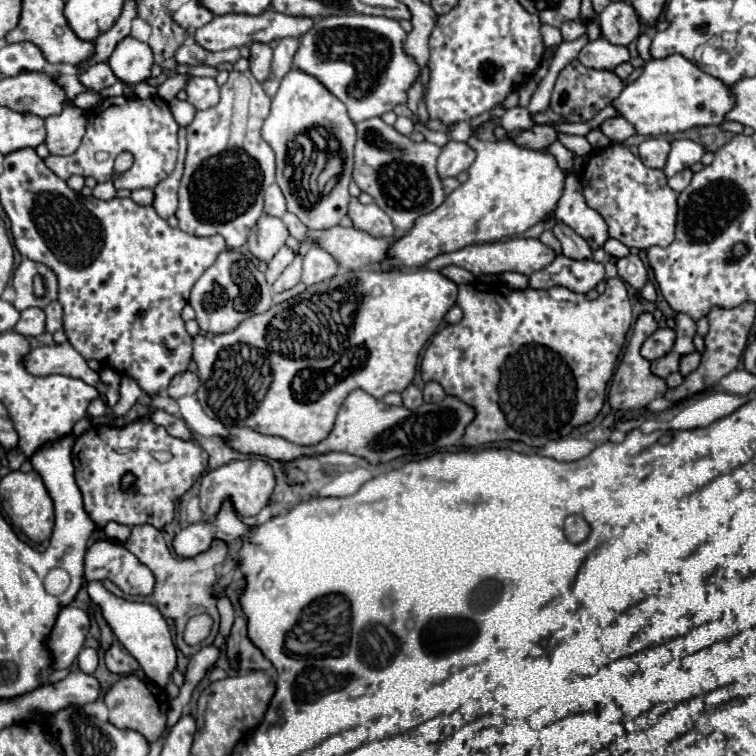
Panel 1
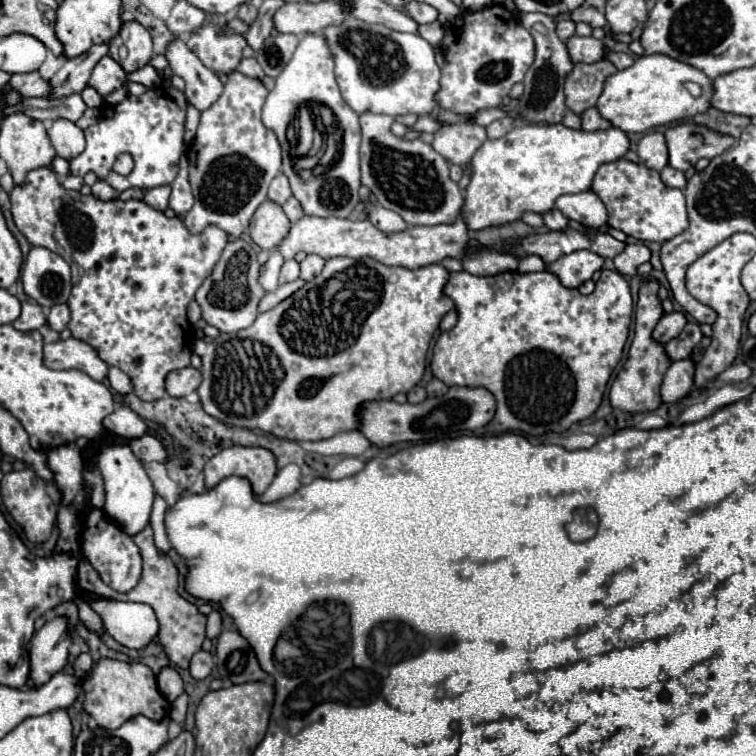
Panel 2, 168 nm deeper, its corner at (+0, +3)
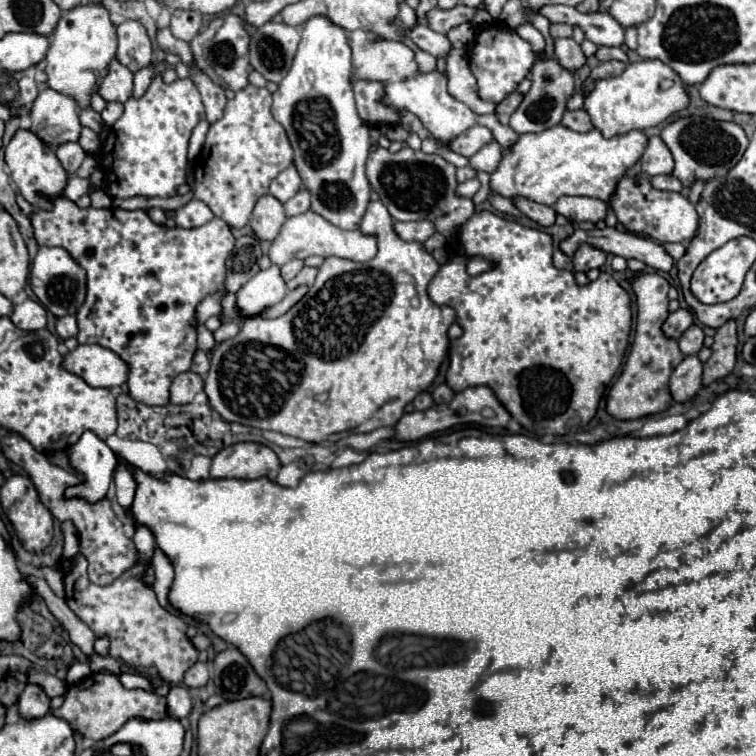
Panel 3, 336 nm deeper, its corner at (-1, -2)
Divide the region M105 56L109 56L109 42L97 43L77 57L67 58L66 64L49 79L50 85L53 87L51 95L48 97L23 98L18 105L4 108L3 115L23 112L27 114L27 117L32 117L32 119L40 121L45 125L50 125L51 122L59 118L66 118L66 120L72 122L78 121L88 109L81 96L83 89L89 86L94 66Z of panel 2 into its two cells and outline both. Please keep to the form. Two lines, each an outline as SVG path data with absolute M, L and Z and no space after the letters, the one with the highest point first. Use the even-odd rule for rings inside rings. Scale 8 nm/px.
M109 42L92 45L77 57L67 58L66 64L49 79L53 92L51 98L62 98L83 93L89 86L91 73L102 57L109 56Z
M74 93L62 98L51 98L50 96L23 98L18 105L4 108L3 115L23 112L27 114L27 117L50 125L51 122L59 118L76 122L84 116L87 109L81 94Z

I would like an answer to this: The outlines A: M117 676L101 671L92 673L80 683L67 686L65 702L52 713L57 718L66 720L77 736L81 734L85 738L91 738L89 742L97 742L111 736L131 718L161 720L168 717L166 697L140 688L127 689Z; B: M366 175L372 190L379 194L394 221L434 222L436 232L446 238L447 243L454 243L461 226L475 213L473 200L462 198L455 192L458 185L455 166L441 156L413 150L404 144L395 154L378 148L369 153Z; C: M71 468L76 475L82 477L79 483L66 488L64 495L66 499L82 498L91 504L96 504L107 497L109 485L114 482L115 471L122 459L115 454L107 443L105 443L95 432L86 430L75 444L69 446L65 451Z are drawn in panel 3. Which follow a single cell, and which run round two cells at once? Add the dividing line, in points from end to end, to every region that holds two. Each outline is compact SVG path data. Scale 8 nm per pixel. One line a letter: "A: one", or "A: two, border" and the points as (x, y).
A: one
B: one
C: one

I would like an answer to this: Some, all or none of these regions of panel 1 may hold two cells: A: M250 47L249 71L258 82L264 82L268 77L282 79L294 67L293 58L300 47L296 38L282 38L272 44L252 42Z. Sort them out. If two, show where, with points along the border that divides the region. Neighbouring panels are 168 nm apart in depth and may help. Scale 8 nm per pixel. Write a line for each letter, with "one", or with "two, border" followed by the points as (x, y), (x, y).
A: two, border (273, 46), (269, 63), (272, 75)

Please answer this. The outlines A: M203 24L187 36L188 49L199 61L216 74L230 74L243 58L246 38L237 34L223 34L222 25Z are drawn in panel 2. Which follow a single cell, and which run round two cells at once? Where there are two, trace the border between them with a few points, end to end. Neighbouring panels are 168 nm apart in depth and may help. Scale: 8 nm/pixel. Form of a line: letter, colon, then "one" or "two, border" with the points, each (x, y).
A: one

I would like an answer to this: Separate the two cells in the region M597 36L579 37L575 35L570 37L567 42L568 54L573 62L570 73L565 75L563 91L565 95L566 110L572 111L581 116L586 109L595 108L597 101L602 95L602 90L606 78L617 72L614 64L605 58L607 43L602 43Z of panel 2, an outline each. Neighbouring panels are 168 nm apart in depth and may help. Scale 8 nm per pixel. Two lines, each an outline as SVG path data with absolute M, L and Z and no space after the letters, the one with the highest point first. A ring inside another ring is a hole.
M575 35L570 37L567 42L568 54L575 63L597 63L606 56L607 43L602 43L597 36L579 37Z
M606 58L592 64L573 64L563 85L566 110L581 116L586 109L595 108L606 78L616 72L614 64Z

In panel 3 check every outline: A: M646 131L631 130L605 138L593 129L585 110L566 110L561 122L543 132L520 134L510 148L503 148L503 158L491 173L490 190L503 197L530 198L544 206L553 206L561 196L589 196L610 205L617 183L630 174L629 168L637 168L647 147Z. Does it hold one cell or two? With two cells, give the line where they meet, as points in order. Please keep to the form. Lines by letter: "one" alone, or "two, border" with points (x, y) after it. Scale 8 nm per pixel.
A: two, border (560, 124), (579, 132), (592, 129)

